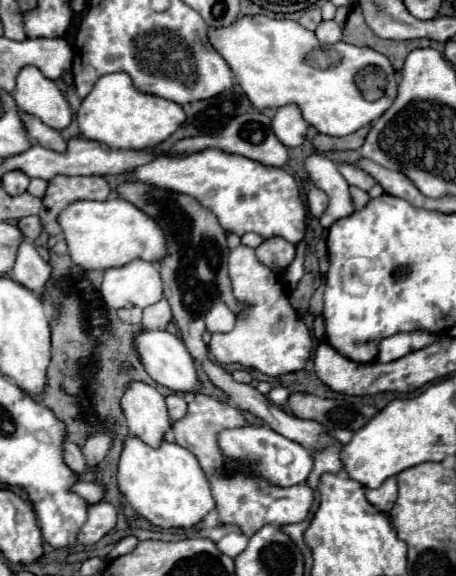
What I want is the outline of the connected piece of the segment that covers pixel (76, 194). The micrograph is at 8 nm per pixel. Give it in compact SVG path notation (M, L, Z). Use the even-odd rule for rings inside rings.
M55 175L49 181L47 193L43 197L43 209L39 211L43 229L49 235L61 235L61 225L57 221L59 213L75 201L93 199L105 201L109 197L109 185L103 177L69 177Z

